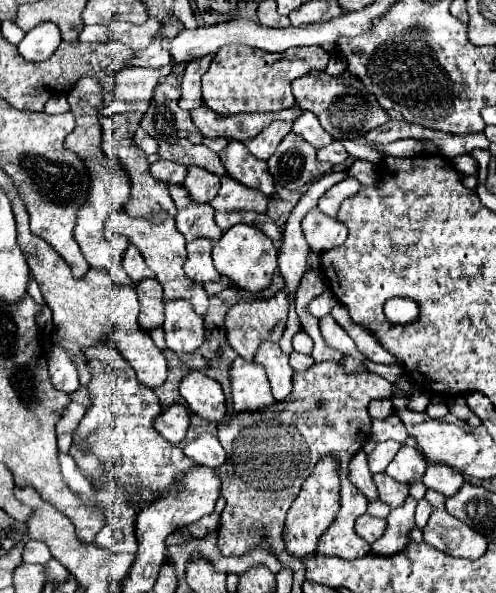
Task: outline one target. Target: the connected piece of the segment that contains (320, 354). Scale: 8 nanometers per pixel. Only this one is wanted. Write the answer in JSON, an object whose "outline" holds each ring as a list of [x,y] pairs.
{"outline":[[[320,333],[312,335],[312,339],[314,342],[314,351],[312,351],[314,361],[340,361],[342,359],[343,355],[340,351],[326,347],[324,339]]]}

